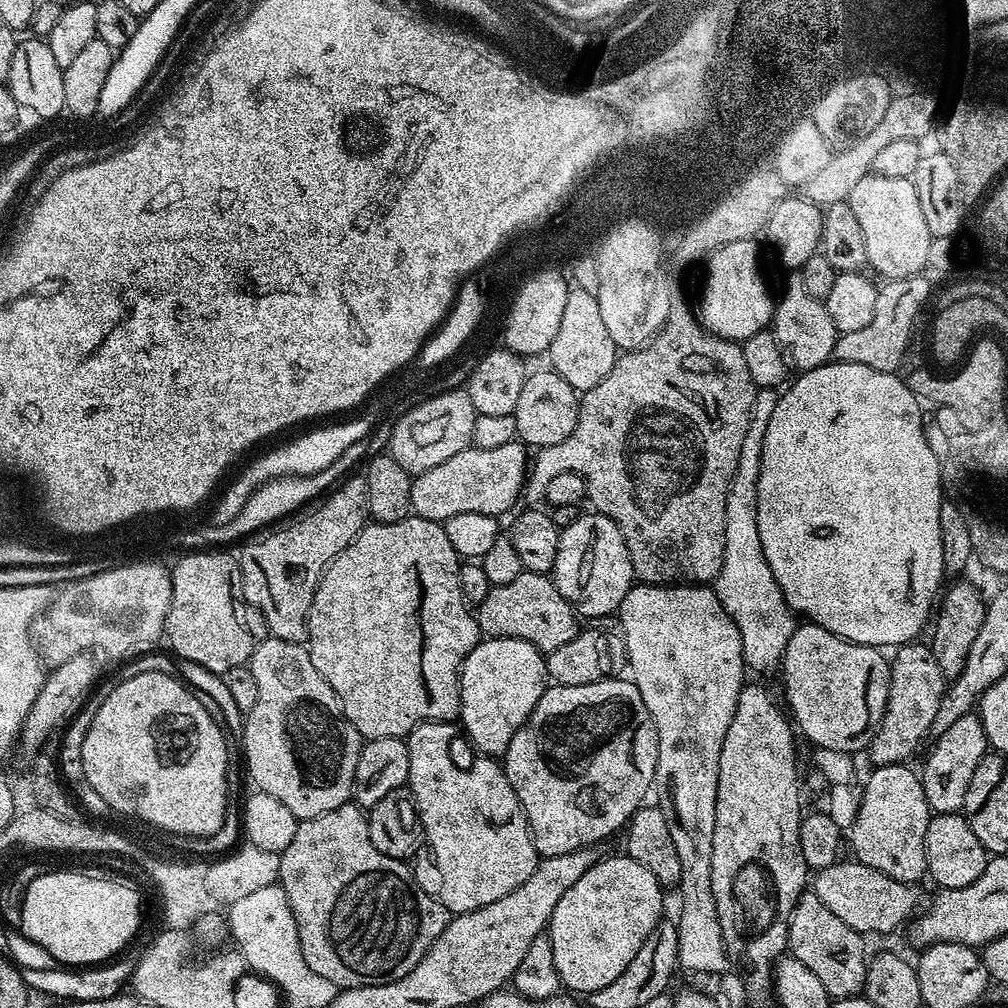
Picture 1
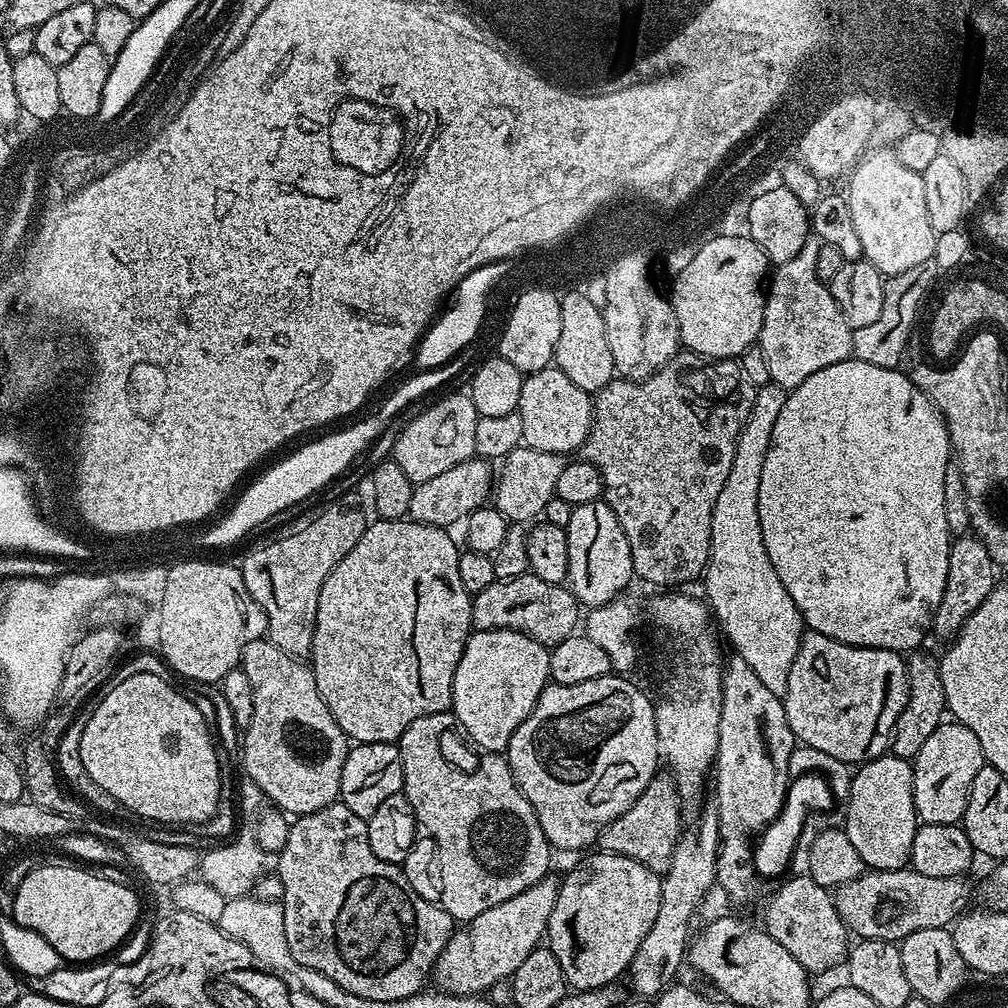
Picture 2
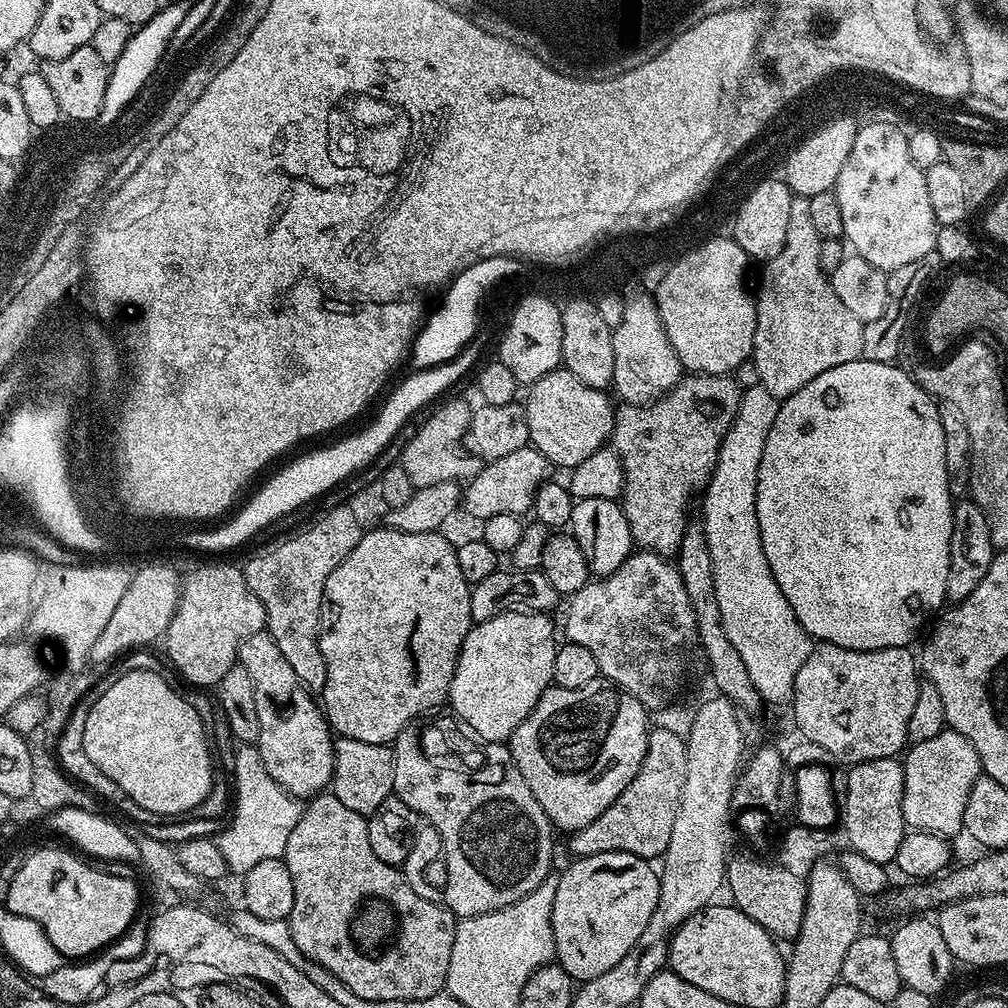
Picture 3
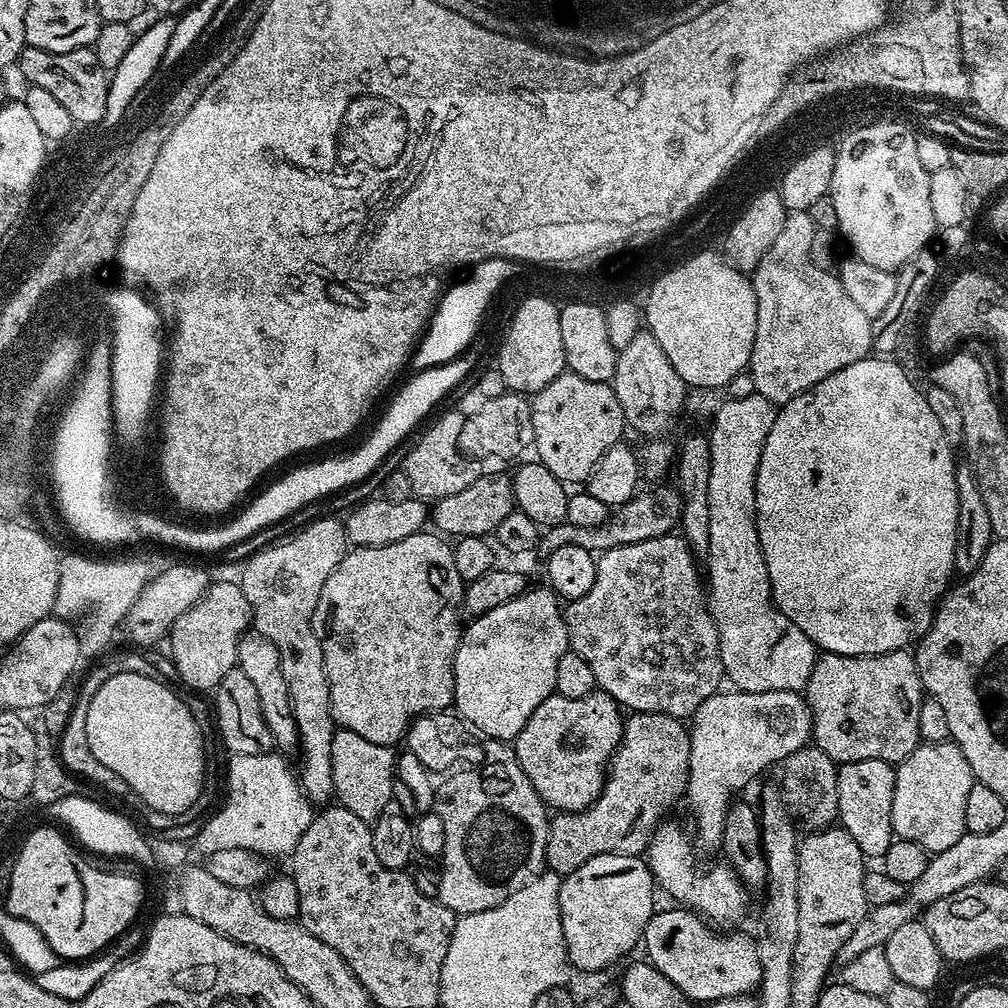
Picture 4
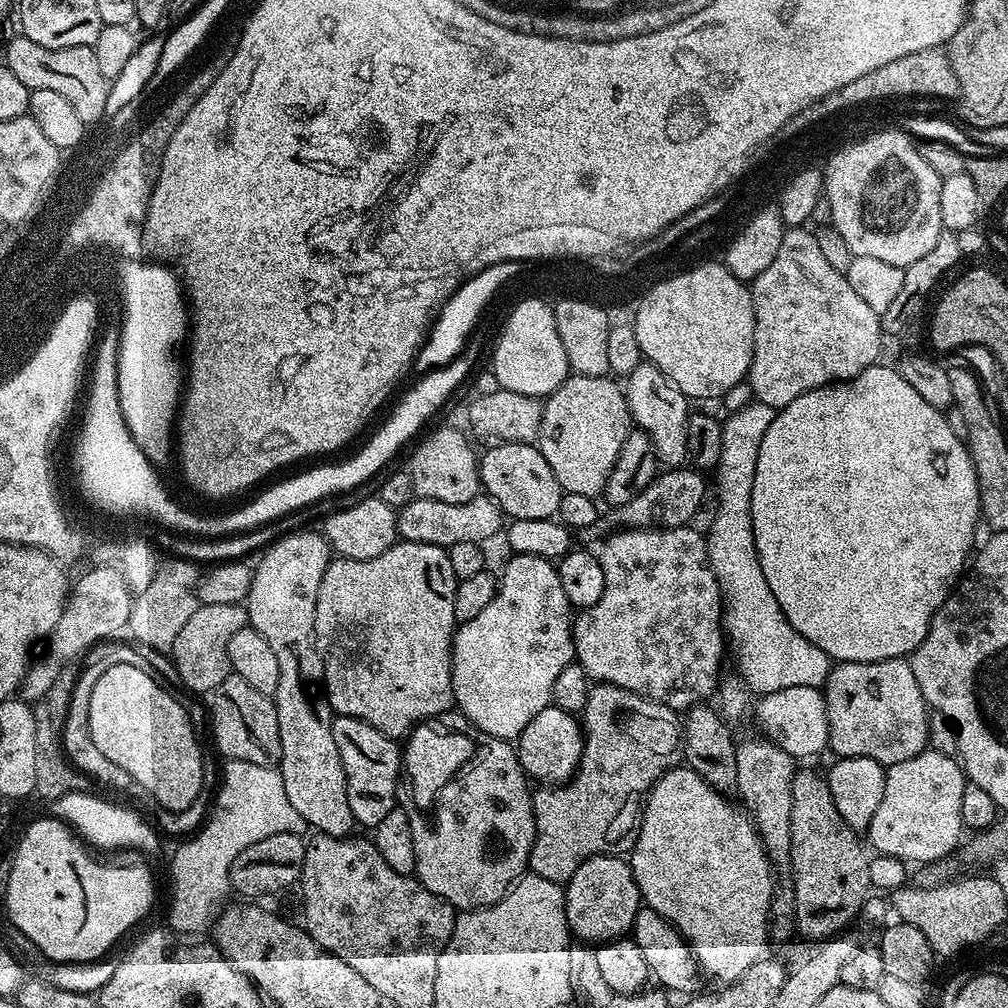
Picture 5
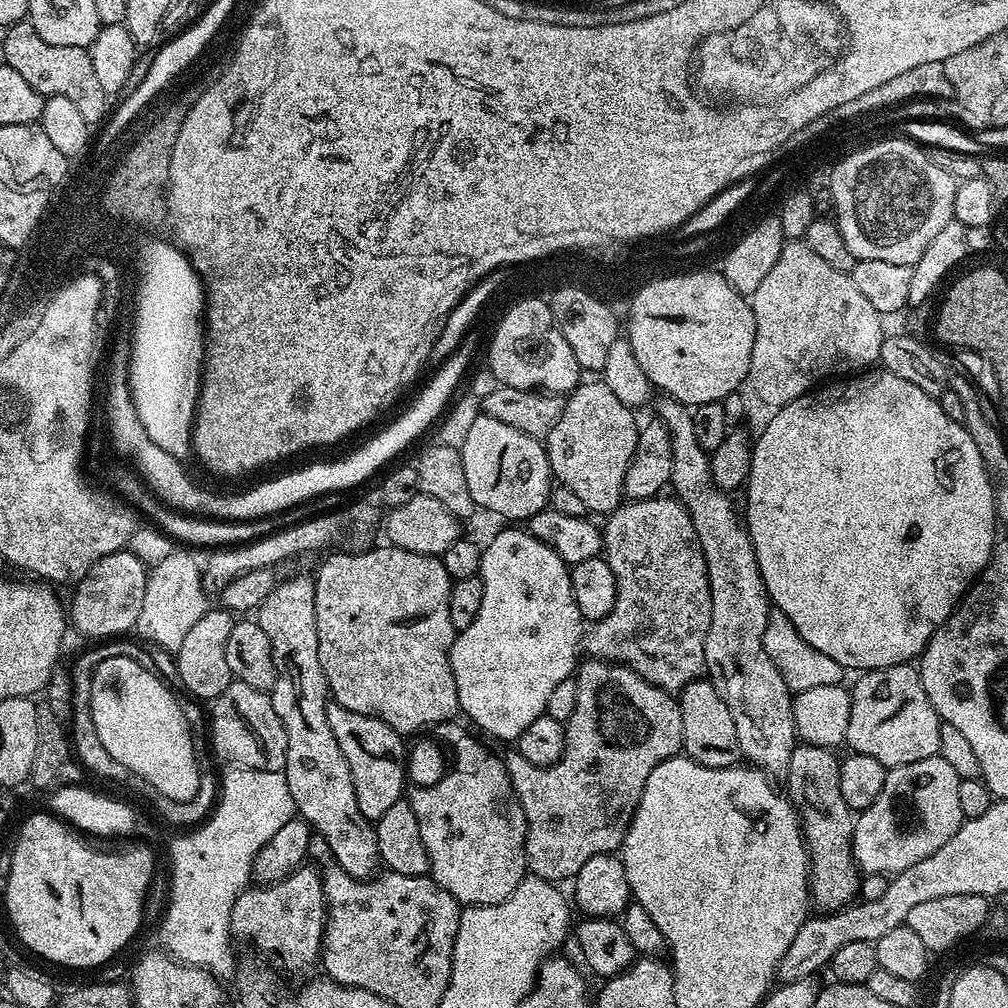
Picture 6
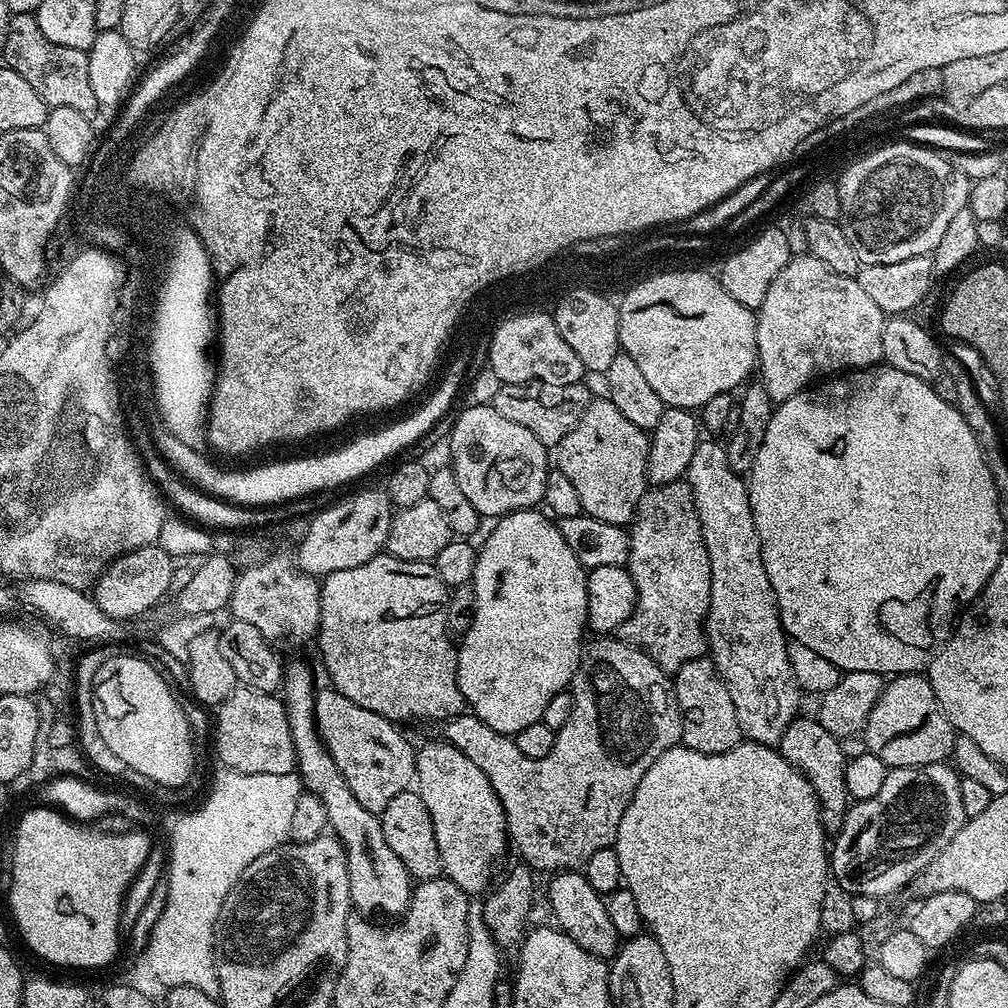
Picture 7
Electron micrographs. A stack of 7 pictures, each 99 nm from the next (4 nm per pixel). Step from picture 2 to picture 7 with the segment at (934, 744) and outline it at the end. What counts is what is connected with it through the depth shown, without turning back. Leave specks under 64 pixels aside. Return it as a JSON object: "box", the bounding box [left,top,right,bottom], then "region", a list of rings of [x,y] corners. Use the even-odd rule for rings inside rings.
{"box":[830,763,965,898],"region":[[[947,763],[918,766],[917,768],[890,768],[886,783],[874,798],[855,801],[844,815],[839,832],[830,844],[830,876],[840,883],[847,894],[870,894],[887,898],[891,892],[913,883],[916,875],[958,834],[965,822],[960,793],[960,776]]]}

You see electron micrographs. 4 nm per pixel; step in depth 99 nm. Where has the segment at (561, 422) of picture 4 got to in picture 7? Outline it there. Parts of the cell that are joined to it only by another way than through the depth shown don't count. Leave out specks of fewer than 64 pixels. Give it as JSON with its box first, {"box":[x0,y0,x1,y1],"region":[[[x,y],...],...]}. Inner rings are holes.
{"box":[554,398,649,525],"region":[[[607,398],[593,399],[588,409],[580,415],[578,422],[562,438],[562,442],[555,449],[554,460],[558,463],[558,470],[570,478],[575,486],[578,498],[584,507],[583,515],[593,516],[607,524],[627,525],[636,515],[639,500],[649,487],[648,474],[644,471],[644,463],[648,461],[649,433],[640,429],[611,404]]]}

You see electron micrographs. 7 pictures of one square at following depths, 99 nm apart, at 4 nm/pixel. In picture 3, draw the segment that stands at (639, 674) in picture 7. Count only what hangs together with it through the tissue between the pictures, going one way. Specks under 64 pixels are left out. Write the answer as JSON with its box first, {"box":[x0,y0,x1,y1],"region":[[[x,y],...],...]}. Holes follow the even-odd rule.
{"box":[567,727,686,862],"region":[[[653,727],[648,733],[646,758],[638,774],[618,794],[618,798],[590,826],[571,833],[567,837],[568,848],[573,857],[593,856],[603,852],[625,852],[641,856],[649,862],[663,857],[666,846],[670,846],[670,833],[674,827],[674,817],[682,798],[682,786],[686,786],[686,750],[685,737],[668,728]]]}

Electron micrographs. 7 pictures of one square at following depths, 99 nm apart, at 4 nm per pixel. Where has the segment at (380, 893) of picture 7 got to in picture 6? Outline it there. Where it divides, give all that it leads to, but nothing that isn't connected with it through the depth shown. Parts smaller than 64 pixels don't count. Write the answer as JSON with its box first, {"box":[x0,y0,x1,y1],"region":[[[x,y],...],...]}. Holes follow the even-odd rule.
{"box":[258,575,381,880],"region":[[[311,575],[292,576],[289,580],[284,578],[258,609],[258,622],[262,630],[266,630],[266,638],[270,638],[276,663],[276,681],[270,695],[274,714],[282,718],[282,730],[286,730],[286,762],[283,773],[286,786],[290,786],[290,798],[294,802],[299,819],[305,820],[313,833],[322,837],[328,844],[335,867],[346,870],[356,880],[367,880],[381,867],[378,838],[373,821],[368,820],[366,814],[362,814],[362,810],[358,810],[358,798],[354,794],[354,778],[350,778],[350,766],[346,766],[346,757],[343,756],[330,730],[328,721],[330,693],[326,674],[322,670],[322,662],[318,662],[318,630],[314,614],[315,593],[316,581]]]}

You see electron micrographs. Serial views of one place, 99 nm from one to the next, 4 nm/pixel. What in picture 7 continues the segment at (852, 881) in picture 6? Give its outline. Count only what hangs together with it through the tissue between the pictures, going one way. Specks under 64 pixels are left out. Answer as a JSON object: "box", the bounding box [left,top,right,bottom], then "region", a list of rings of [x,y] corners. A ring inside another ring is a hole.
{"box":[778,714,850,834],"region":[[[805,714],[797,715],[796,719],[786,726],[786,734],[782,734],[778,751],[786,762],[790,762],[800,769],[803,776],[808,779],[814,794],[820,803],[820,821],[825,833],[835,834],[839,832],[844,815],[850,807],[850,797],[846,790],[846,766],[848,760],[844,756],[844,748],[841,737],[830,734],[826,726],[822,726],[819,719],[812,720]]]}

